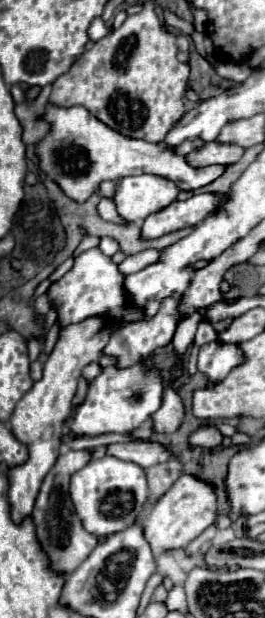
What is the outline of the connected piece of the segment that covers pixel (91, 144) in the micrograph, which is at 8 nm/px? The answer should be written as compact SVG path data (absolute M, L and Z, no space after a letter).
M48 103L46 121L52 125L52 131L36 147L36 153L40 157L40 169L48 173L48 177L56 181L70 199L78 203L84 203L106 179L118 181L128 175L154 173L174 181L180 191L194 191L216 181L226 171L226 165L192 167L188 165L184 155L178 155L174 147L166 143L148 143L142 139L124 137L114 129L108 129L102 121L92 117L92 113L78 105L70 109L60 109Z

